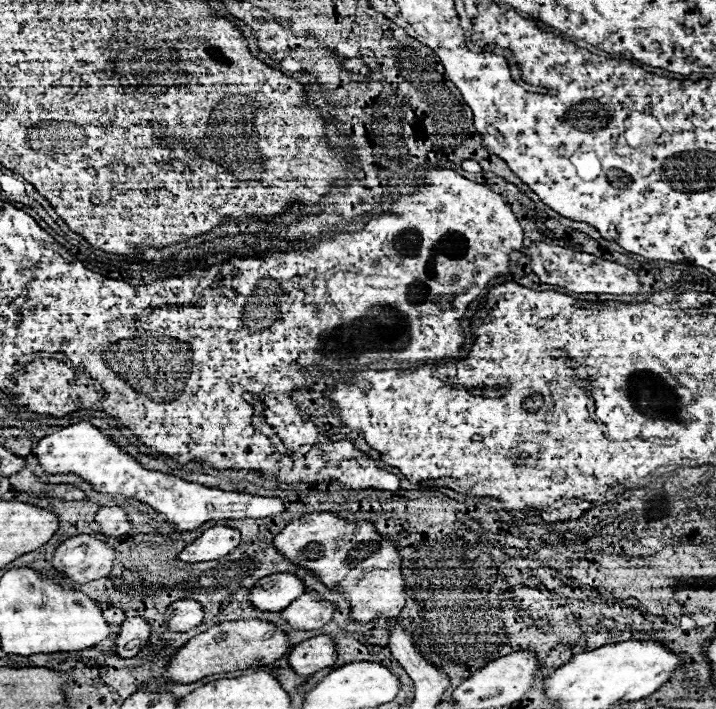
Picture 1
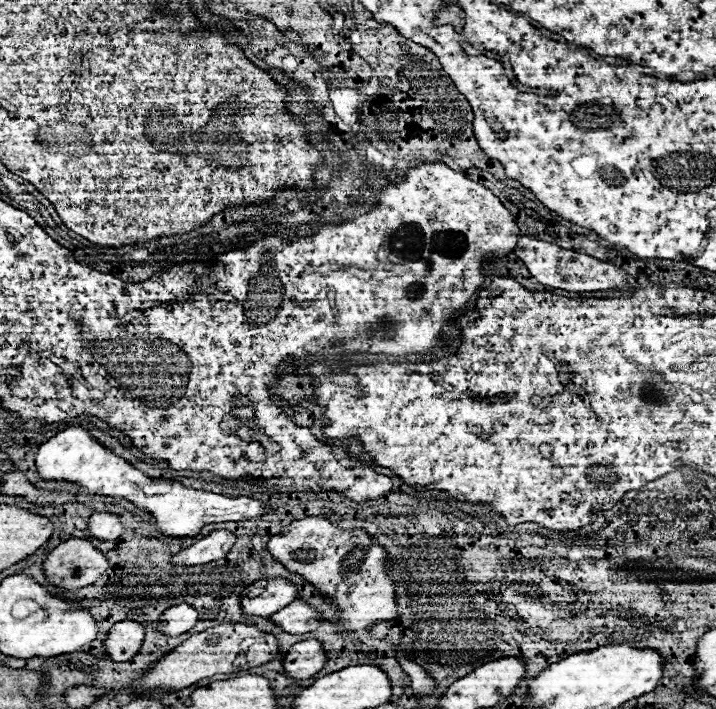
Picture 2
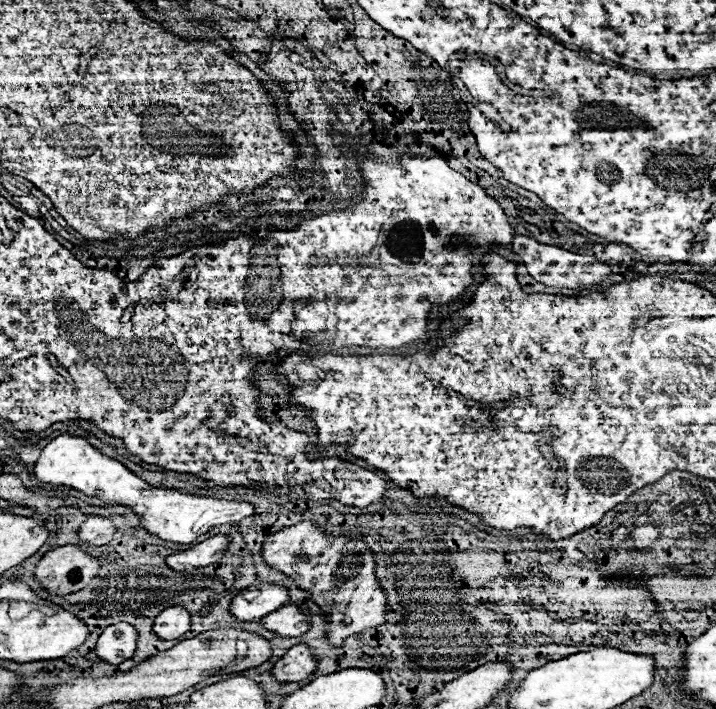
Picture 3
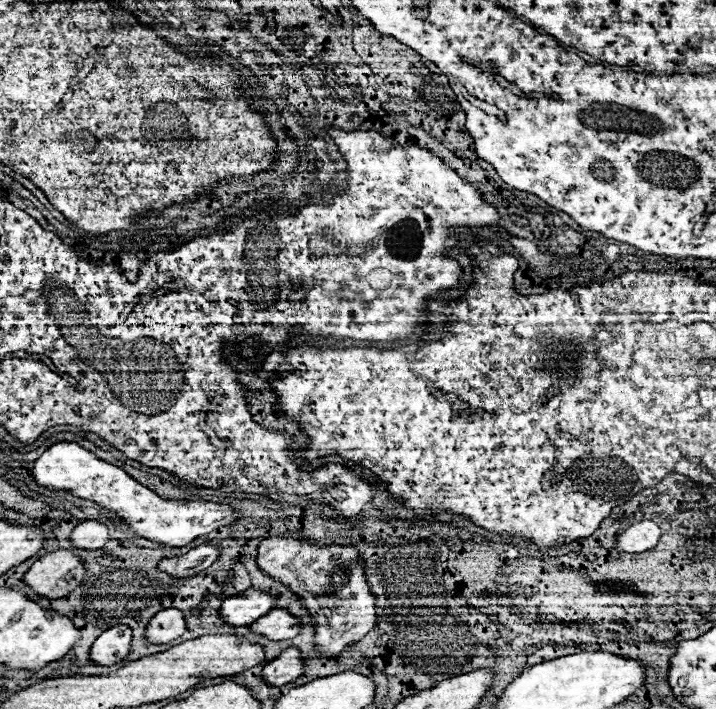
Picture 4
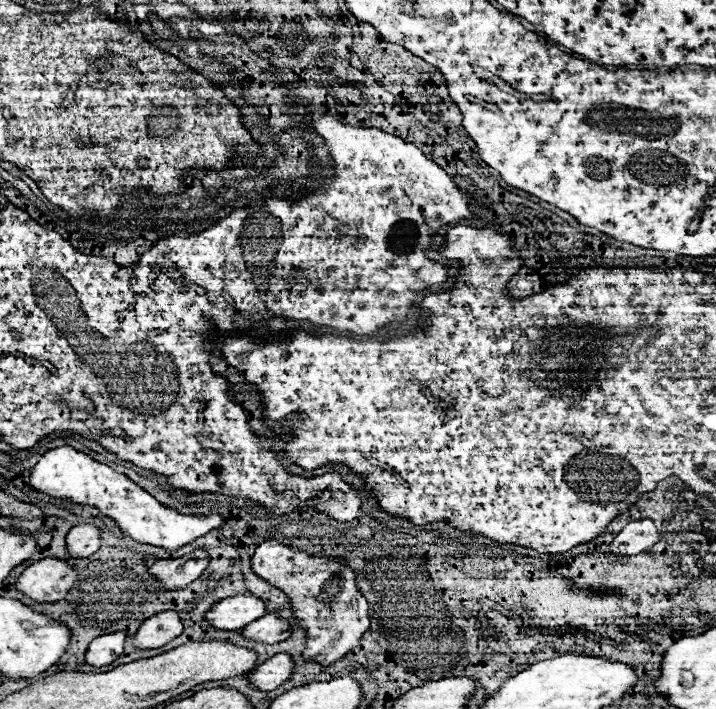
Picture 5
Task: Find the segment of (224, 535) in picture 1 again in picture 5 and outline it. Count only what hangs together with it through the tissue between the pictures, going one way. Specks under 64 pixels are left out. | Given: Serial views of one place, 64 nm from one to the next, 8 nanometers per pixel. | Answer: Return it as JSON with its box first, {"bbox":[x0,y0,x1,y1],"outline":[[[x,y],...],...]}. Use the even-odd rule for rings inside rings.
{"bbox":[150,548,210,590],"outline":[[[198,548],[192,554],[176,560],[156,560],[150,566],[150,574],[154,574],[164,584],[164,590],[178,590],[194,582],[206,570],[208,564],[210,564],[208,550]]]}

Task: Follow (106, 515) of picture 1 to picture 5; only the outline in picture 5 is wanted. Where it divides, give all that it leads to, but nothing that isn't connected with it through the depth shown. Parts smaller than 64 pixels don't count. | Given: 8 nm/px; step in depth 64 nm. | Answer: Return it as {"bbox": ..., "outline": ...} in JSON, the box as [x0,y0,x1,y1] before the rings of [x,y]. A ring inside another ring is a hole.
{"bbox":[66,524,102,558],"outline":[[[94,524],[74,526],[66,536],[68,556],[70,558],[88,558],[88,556],[92,556],[102,546],[100,534],[102,534],[102,530]]]}

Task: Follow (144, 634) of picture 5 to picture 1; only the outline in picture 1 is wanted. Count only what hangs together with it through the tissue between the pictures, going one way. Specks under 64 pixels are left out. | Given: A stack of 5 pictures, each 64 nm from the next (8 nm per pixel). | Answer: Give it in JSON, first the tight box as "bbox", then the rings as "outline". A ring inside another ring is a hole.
{"bbox":[166,598,204,632],"outline":[[[190,598],[176,600],[166,610],[166,622],[176,632],[188,632],[200,626],[202,620],[204,620],[204,608],[200,606],[200,602]]]}

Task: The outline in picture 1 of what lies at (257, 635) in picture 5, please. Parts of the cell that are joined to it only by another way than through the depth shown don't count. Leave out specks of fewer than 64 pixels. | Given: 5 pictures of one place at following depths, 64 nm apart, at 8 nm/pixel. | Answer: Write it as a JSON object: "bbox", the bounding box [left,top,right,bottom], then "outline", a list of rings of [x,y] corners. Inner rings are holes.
{"bbox":[284,592,336,630],"outline":[[[304,592],[288,608],[284,608],[284,620],[296,630],[316,630],[322,628],[320,622],[330,622],[336,612],[334,602],[318,600],[314,592]]]}

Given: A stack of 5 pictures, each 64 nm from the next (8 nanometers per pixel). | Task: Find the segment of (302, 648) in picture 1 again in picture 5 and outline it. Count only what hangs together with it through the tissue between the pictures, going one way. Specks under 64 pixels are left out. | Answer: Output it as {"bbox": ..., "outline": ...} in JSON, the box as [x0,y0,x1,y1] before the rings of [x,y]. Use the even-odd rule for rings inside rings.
{"bbox":[248,652,294,690],"outline":[[[284,652],[264,660],[256,670],[248,674],[248,678],[260,690],[276,690],[280,684],[292,678],[292,672],[294,672],[294,660],[288,652]]]}

